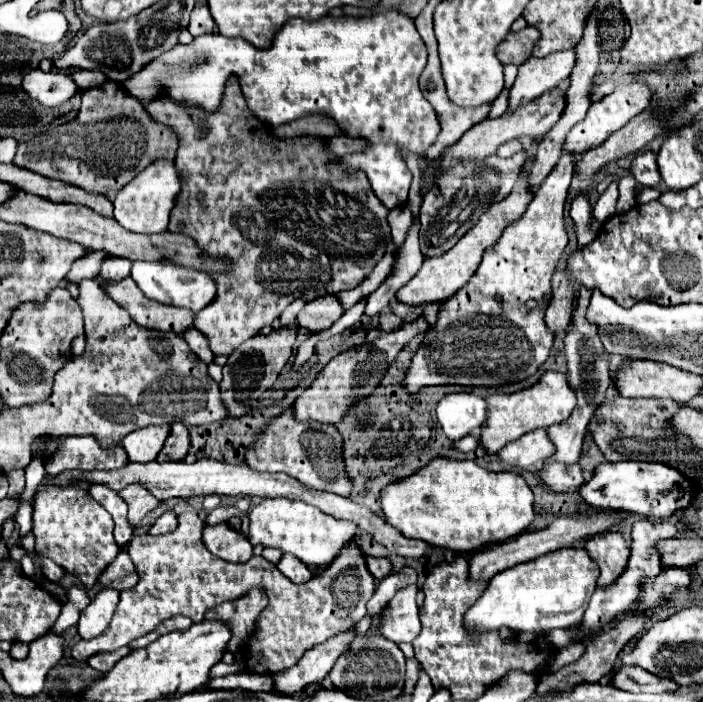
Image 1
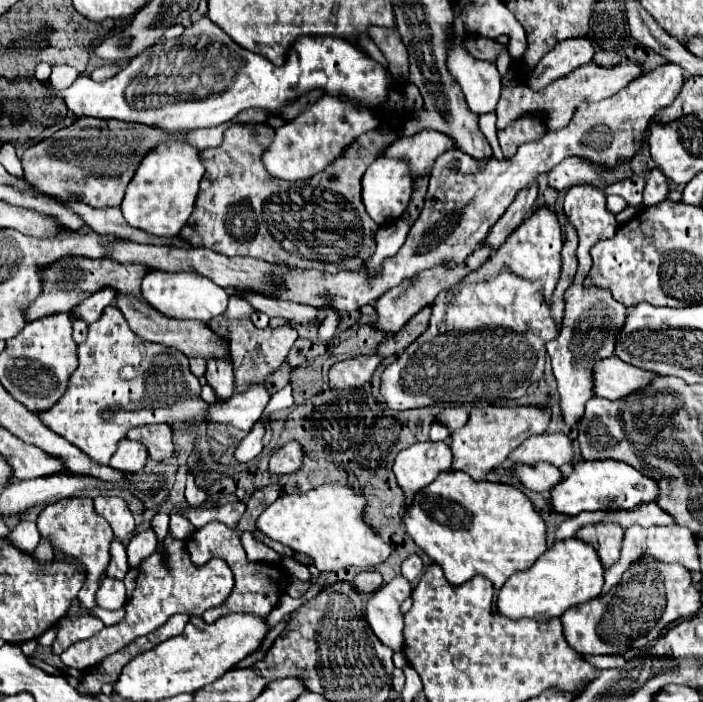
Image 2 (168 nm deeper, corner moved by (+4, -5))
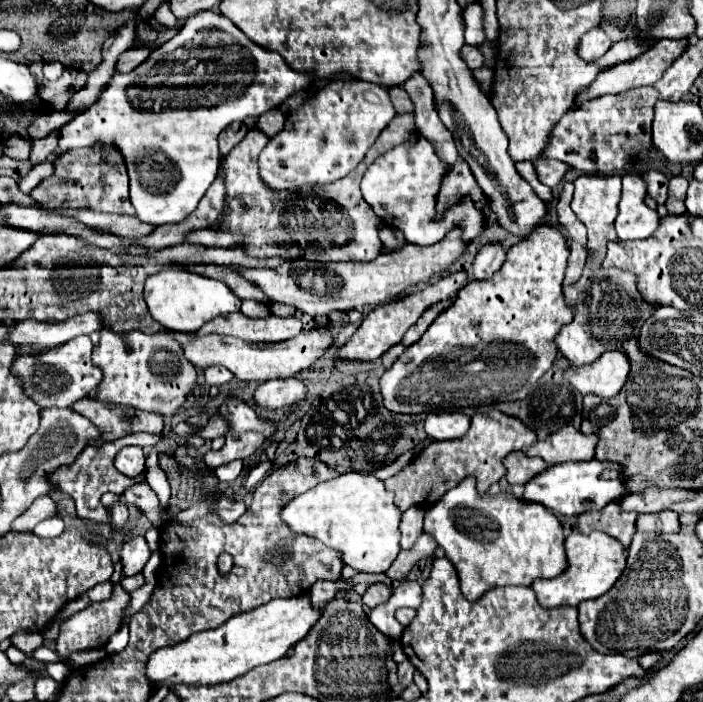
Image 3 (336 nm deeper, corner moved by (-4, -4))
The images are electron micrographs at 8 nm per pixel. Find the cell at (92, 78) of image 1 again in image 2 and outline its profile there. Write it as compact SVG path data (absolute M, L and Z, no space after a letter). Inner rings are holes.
M102 65L102 67L98 67L98 69L94 69L90 73L90 79L94 79L94 81L106 81L106 79L114 77L118 71L120 71L118 65Z

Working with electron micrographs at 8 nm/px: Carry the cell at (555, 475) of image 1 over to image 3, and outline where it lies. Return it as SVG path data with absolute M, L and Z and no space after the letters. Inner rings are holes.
M522 450L508 454L504 458L504 466L506 466L506 480L510 484L526 484L528 480L532 480L532 476L536 476L544 468L548 468L548 464L544 460L530 458Z

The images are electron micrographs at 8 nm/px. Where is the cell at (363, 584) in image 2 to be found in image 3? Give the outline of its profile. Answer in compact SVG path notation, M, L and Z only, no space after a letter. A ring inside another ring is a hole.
M372 584L372 586L368 586L366 594L362 596L362 602L368 608L376 608L378 604L384 604L384 600L390 598L390 594L392 592L388 590L388 586L384 586L384 584Z

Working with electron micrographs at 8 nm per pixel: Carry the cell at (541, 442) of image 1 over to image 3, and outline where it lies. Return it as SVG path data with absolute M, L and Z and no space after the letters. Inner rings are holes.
M564 426L546 440L532 444L526 450L526 454L542 458L546 464L580 462L594 458L596 444L598 444L596 434L584 434L572 426Z

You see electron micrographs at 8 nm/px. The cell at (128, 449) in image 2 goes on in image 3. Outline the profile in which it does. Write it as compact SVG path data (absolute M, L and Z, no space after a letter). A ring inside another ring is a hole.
M126 446L122 448L116 458L114 458L114 466L118 472L122 472L124 476L138 476L144 470L144 452L138 446Z

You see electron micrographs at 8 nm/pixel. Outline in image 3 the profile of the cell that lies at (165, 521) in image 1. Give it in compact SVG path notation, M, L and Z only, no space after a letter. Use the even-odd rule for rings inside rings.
M142 536L128 540L120 550L120 564L122 564L124 576L134 576L134 574L142 572L148 558L150 558L150 550Z

